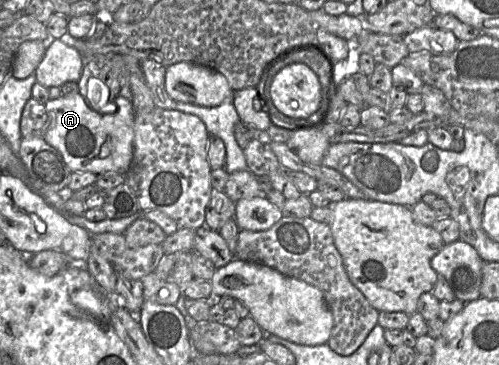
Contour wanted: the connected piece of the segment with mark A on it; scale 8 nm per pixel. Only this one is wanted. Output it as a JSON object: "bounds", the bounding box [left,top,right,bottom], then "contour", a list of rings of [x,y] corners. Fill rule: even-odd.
{"bounds":[43,92,135,175],"contour":[[[72,92],[59,98],[50,98],[45,107],[50,117],[49,127],[43,139],[58,150],[71,172],[92,172],[96,175],[116,172],[125,175],[133,159],[135,112],[130,97],[119,94],[114,103],[117,109],[113,113],[100,113],[93,110],[87,100],[79,93]]]}

